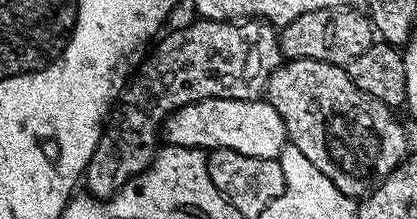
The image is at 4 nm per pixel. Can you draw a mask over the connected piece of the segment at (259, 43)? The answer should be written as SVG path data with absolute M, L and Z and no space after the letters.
M197 18L195 22L189 27L180 27L177 31L170 32L168 36L165 34L149 50L144 62L136 68L111 108L104 124L104 132L100 134L100 140L94 149L94 157L90 157L88 168L82 176L83 182L88 182L86 191L92 198L112 198L135 175L141 175L147 169L152 156L158 150L156 139L158 143L165 119L182 105L190 105L203 99L259 99L265 94L268 78L280 68L282 62L277 28L259 19L236 22Z

